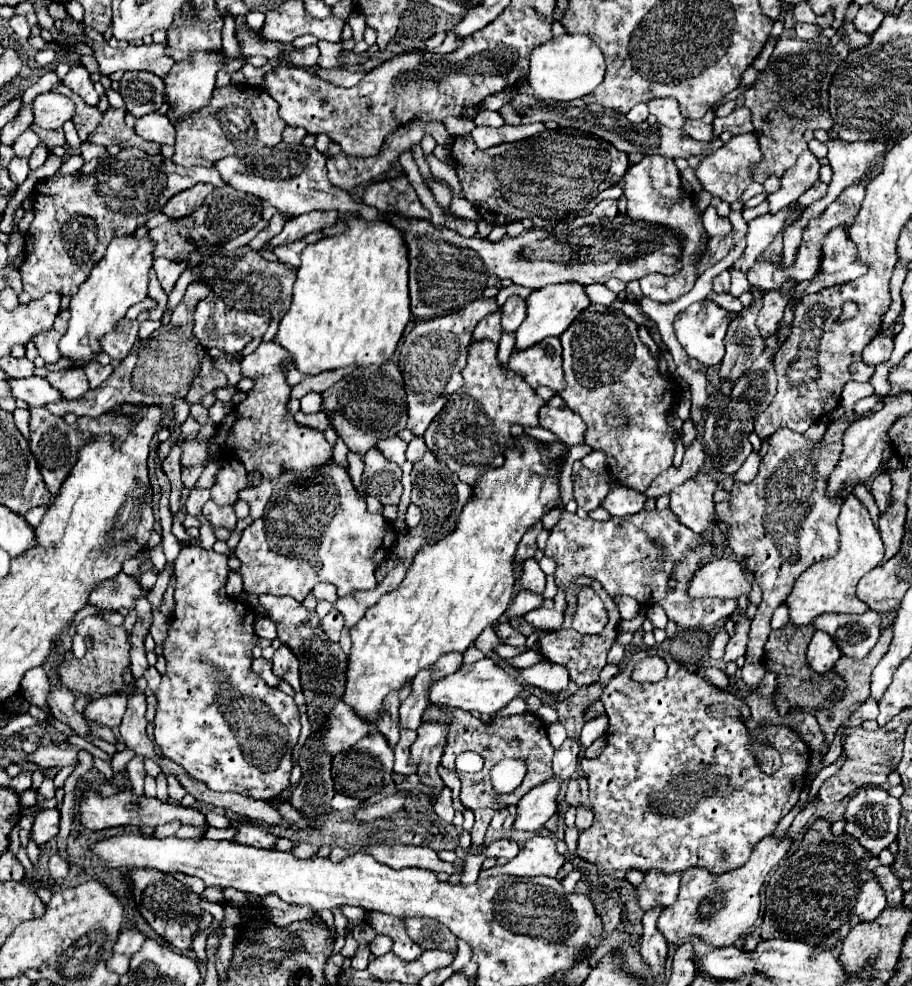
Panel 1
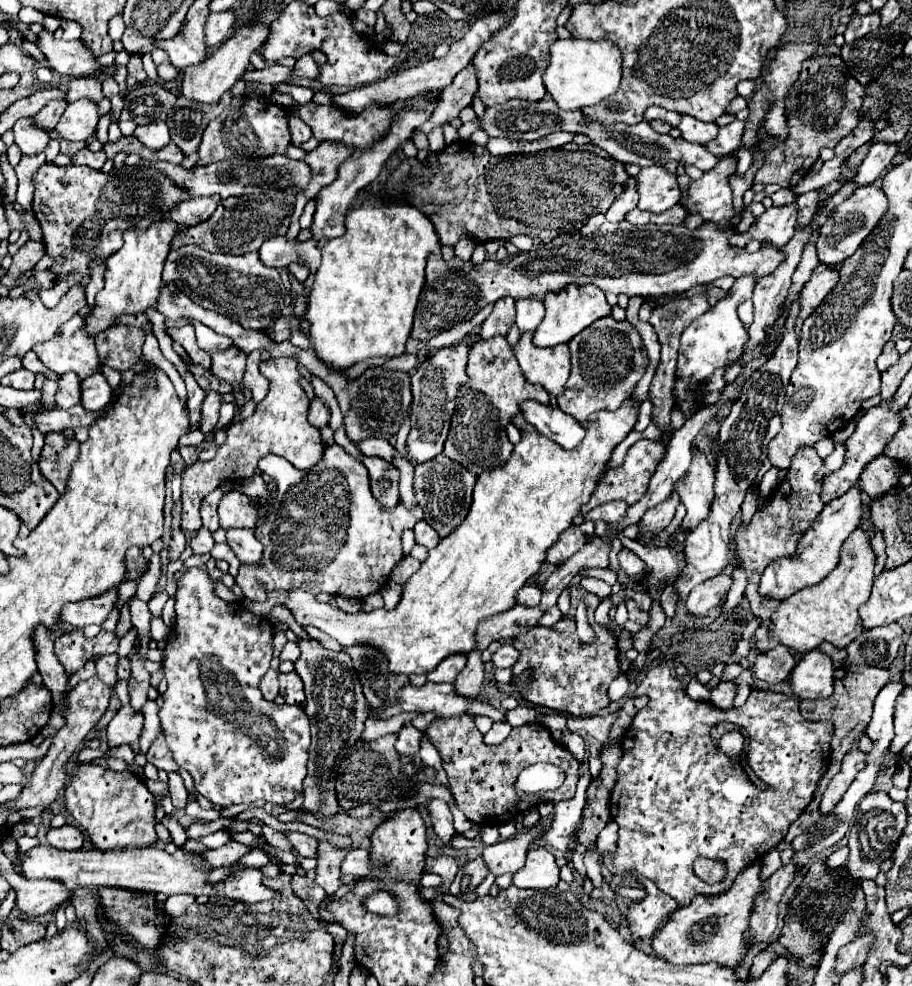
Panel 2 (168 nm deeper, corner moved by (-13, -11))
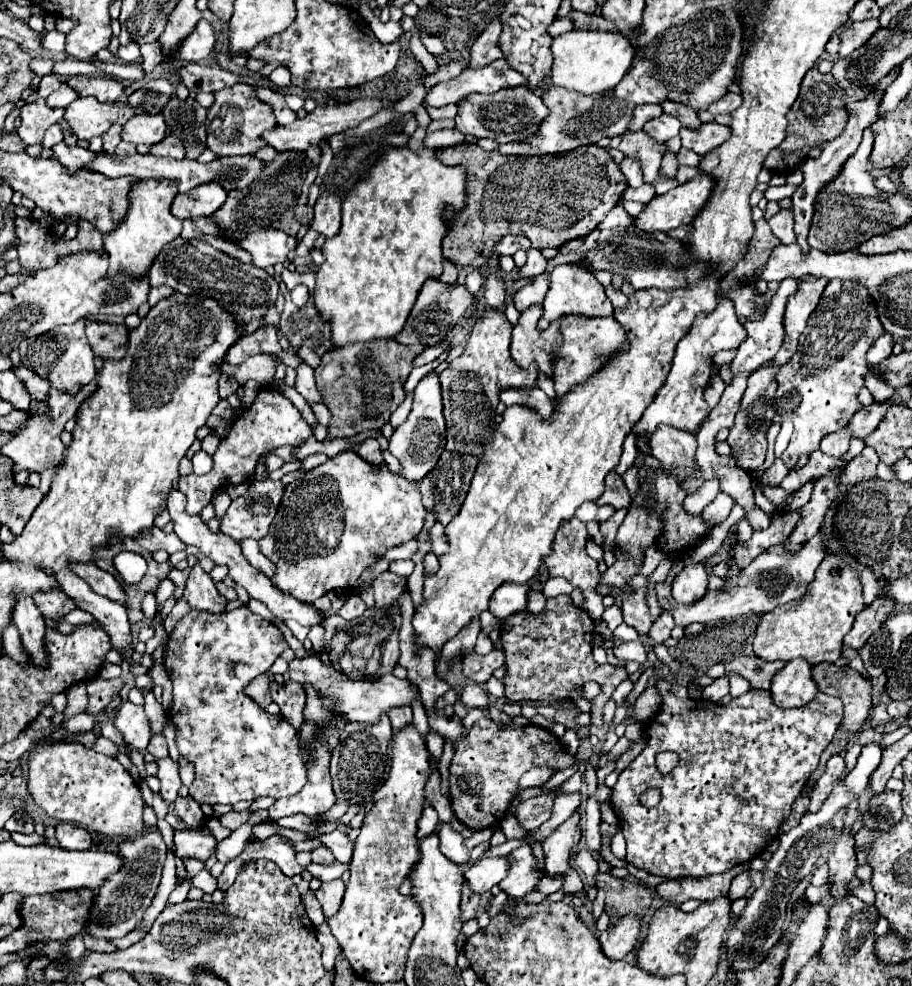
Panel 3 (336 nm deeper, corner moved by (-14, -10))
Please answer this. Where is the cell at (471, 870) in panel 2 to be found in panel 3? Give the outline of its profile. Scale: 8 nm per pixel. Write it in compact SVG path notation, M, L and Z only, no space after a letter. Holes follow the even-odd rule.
M464 886L462 888L462 904L460 904L460 908L462 908L462 920L474 918L476 912L478 912L478 906L480 906L480 894L474 894L470 890L470 886Z

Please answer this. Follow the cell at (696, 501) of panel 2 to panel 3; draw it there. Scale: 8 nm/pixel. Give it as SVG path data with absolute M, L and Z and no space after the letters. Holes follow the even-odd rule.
M658 426L658 430L652 434L650 440L652 456L662 462L662 468L682 468L688 472L688 478L680 480L680 486L686 494L696 492L702 484L702 472L698 470L698 464L694 462L696 456L696 436L684 430L678 430L674 426Z

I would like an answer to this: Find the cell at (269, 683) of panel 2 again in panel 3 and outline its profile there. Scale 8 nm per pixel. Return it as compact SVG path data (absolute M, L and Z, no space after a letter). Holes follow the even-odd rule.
M260 674L260 676L254 678L254 680L248 684L248 688L244 690L244 692L246 692L252 700L256 700L262 708L268 706L268 704L272 702L272 698L270 698L270 690L268 690L268 682L270 682L268 674Z

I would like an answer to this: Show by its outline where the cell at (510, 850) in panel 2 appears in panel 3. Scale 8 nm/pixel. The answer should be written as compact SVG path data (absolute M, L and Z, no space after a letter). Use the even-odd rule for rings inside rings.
M494 856L494 858L482 858L468 868L464 878L468 880L470 888L474 892L488 892L492 886L496 886L506 874L510 872L510 860L504 856Z

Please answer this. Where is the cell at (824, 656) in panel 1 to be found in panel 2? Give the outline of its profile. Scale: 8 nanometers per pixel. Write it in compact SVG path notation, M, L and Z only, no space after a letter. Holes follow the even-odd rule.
M809 651L801 657L787 679L791 691L799 699L827 699L833 691L831 657L821 651Z

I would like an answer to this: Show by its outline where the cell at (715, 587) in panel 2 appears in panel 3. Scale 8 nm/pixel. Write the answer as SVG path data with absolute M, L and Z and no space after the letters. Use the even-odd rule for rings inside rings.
M686 564L672 584L672 598L680 604L696 602L704 598L708 590L708 568L706 564Z

